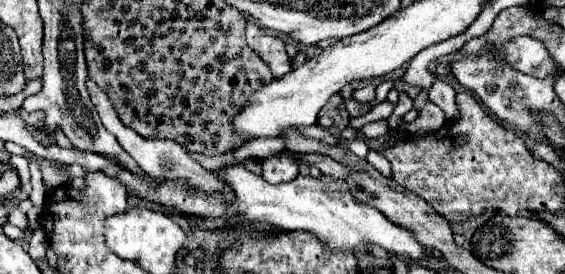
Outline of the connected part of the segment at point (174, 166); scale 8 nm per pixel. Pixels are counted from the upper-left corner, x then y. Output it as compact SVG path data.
M88 79L88 81L86 81L86 87L88 87L88 93L90 93L90 97L92 97L92 103L96 105L96 111L98 111L98 115L100 115L104 127L118 139L120 147L140 165L140 169L142 169L144 173L154 175L154 177L186 179L186 181L190 181L190 185L198 185L198 187L202 187L202 189L206 189L206 191L222 189L222 183L220 183L208 169L204 169L200 163L192 161L182 145L178 145L176 141L170 141L170 139L154 139L154 141L150 141L150 139L140 137L138 133L134 133L132 129L128 129L126 125L122 125L122 121L118 119L118 115L116 115L116 111L114 111L114 107L112 107L108 95L106 95L98 85L94 85L94 83Z

